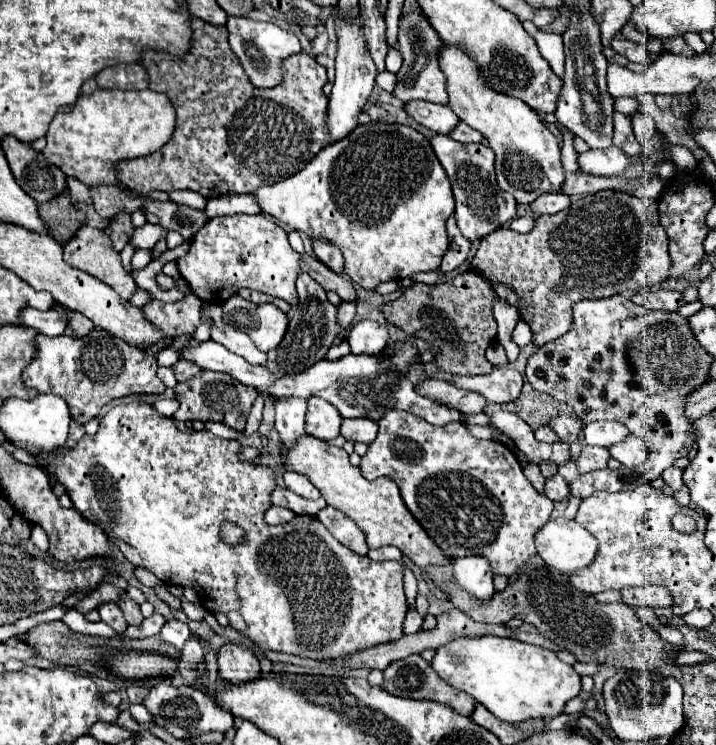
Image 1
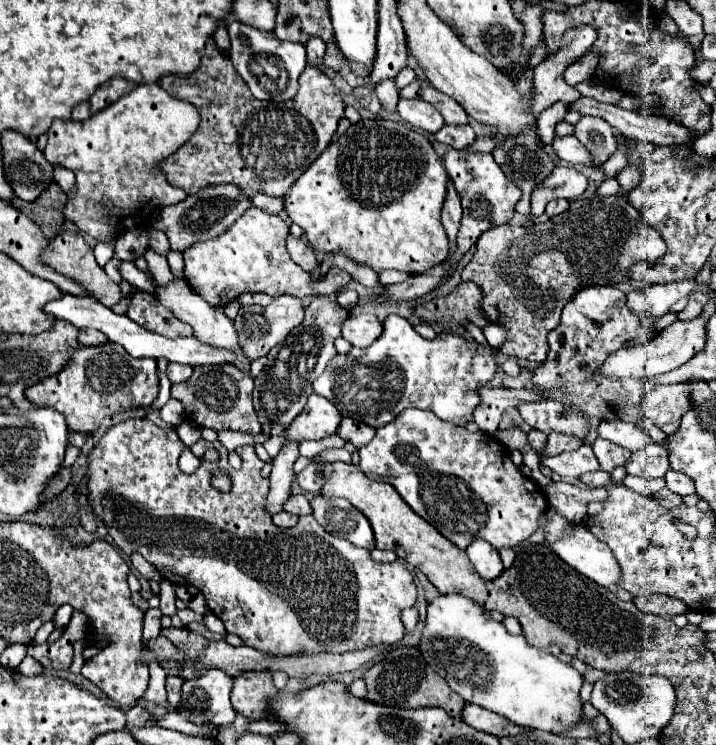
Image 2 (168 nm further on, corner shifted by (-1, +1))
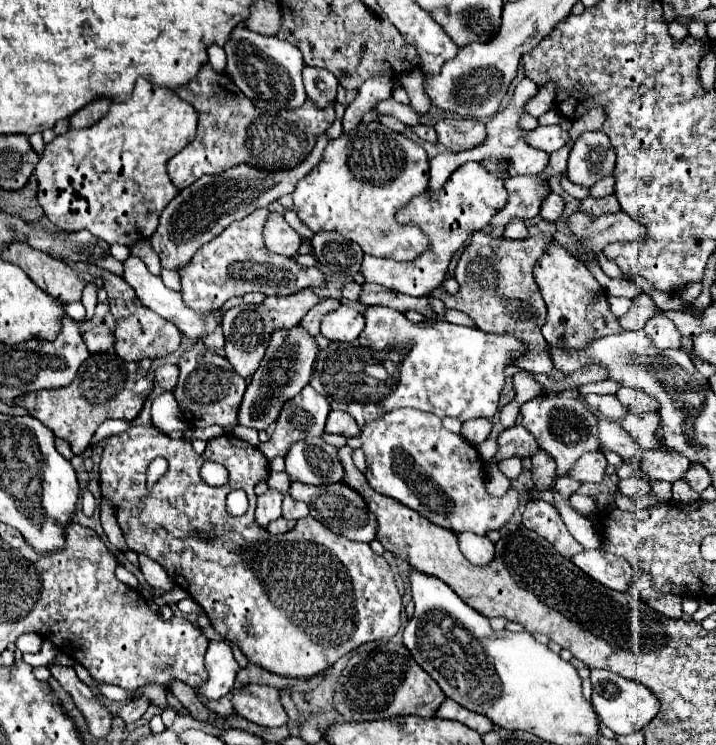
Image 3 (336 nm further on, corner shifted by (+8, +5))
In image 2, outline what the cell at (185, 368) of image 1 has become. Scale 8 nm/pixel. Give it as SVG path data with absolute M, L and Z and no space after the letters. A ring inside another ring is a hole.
M169 363L167 365L167 375L171 379L171 383L183 383L191 377L193 367L191 365L181 365L181 363Z

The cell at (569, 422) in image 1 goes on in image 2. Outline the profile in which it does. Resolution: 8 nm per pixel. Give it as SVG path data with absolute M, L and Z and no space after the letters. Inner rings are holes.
M551 433L545 453L549 455L557 455L559 451L575 451L579 449L579 445L583 445L583 441L577 435L565 435L565 433Z

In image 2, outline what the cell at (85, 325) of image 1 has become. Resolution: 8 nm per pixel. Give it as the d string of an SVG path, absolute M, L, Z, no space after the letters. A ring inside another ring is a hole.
M81 329L79 331L79 343L81 345L95 345L95 343L105 343L107 337L101 331L95 329Z

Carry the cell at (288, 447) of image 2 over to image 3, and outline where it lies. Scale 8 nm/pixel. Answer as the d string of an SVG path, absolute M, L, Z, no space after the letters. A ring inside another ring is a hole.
M268 489L268 493L264 493L262 497L258 497L258 507L256 507L256 523L266 529L268 523L276 521L282 517L282 499L284 495L278 493L276 489Z

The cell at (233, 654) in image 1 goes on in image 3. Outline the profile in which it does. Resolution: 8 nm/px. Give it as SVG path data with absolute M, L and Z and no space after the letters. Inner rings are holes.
M246 685L244 689L232 693L232 701L234 711L256 725L282 727L288 721L278 689L266 685Z

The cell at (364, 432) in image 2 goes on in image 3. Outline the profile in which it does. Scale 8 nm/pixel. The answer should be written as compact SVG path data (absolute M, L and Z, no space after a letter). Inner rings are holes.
M330 411L328 421L326 421L326 433L336 433L336 435L344 435L344 437L358 437L360 429L354 423L354 417L350 417L344 411Z

